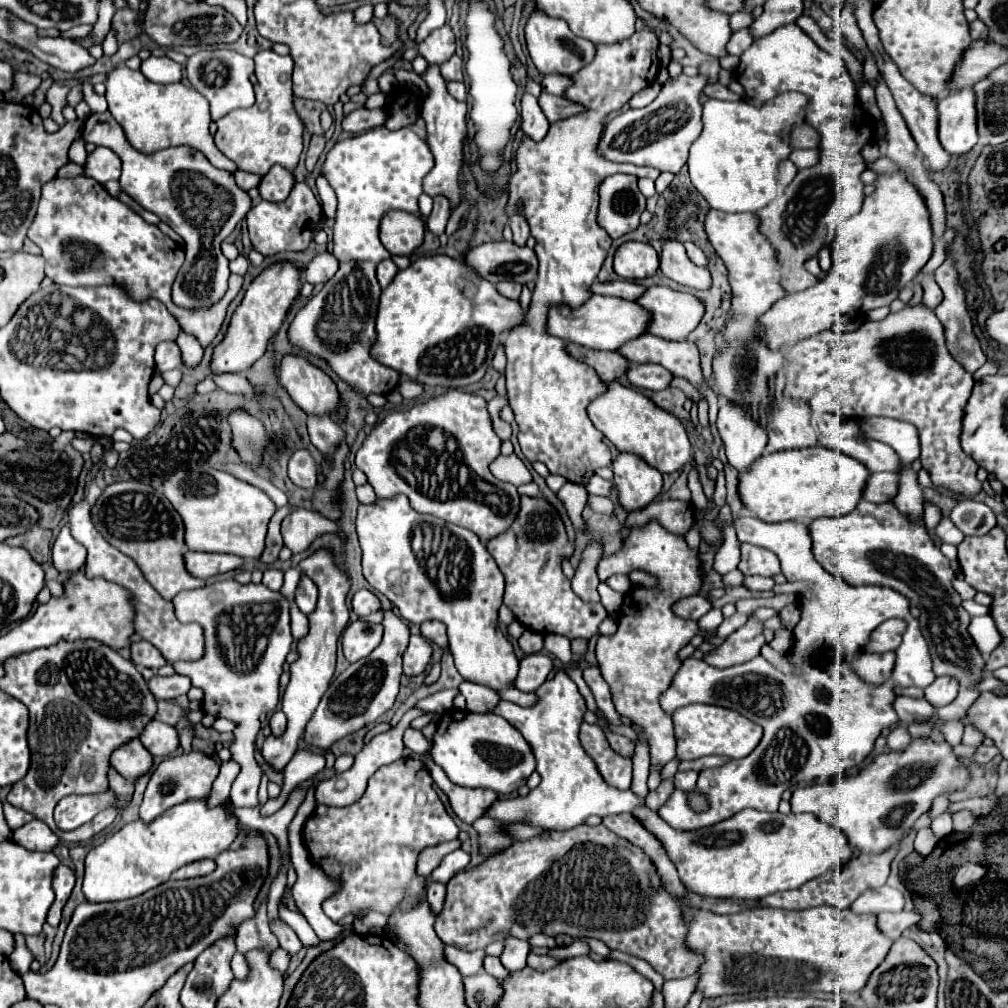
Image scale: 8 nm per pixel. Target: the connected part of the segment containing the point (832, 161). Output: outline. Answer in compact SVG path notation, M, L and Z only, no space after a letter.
M797 23L783 25L771 35L753 41L741 55L735 75L745 89L745 101L753 105L763 105L783 91L799 91L811 99L807 123L821 133L821 161L811 169L801 169L783 191L783 197L755 213L759 231L775 245L781 265L801 267L823 247L831 247L841 223L861 209L863 183L859 175L865 171L865 161L859 149L871 141L873 131L861 131L859 135L857 93L843 59L817 47Z

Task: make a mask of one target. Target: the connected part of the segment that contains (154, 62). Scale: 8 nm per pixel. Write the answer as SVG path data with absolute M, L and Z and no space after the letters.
M149 57L141 65L141 73L155 83L175 83L181 81L181 65L169 57Z

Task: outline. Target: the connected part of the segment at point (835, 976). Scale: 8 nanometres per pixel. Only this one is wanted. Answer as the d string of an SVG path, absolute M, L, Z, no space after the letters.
M683 903L683 919L687 919L687 947L699 955L703 955L703 963L699 965L699 981L695 991L699 991L703 995L703 999L715 999L721 995L745 995L745 993L753 993L753 991L769 991L769 993L815 993L815 991L829 991L829 993L853 993L853 991L861 991L867 977L871 975L871 971L885 959L885 955L889 953L891 941L877 929L875 921L877 917L871 913L865 915L855 915L849 909L835 909L829 905L823 907L811 907L811 909L803 909L803 911L787 911L787 909L771 909L771 907L755 907L751 911L743 911L743 913L735 913L735 915L715 915L707 909L697 909L691 905Z

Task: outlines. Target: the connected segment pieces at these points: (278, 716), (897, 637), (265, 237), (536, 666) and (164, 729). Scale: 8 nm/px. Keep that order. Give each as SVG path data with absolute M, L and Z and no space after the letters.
M277 709L277 711L271 715L271 719L269 719L269 725L271 725L273 735L281 735L281 733L285 731L285 723L287 723L287 719L285 719L283 711Z
M889 619L881 623L867 645L867 651L871 653L883 653L883 651L895 651L901 643L901 635L905 631L905 623L901 619Z
M295 183L291 195L283 203L269 203L261 201L259 205L251 207L247 213L247 229L249 239L255 251L265 257L273 257L275 253L297 253L305 251L313 239L313 227L321 219L321 205L313 191L305 183Z
M529 655L521 661L519 675L515 679L515 686L525 692L535 691L547 679L553 663L545 655Z
M151 719L151 723L147 723L147 727L139 735L139 739L141 739L143 747L147 747L147 751L151 751L151 755L159 755L159 757L171 755L179 745L177 731L171 725L161 723L157 719Z

